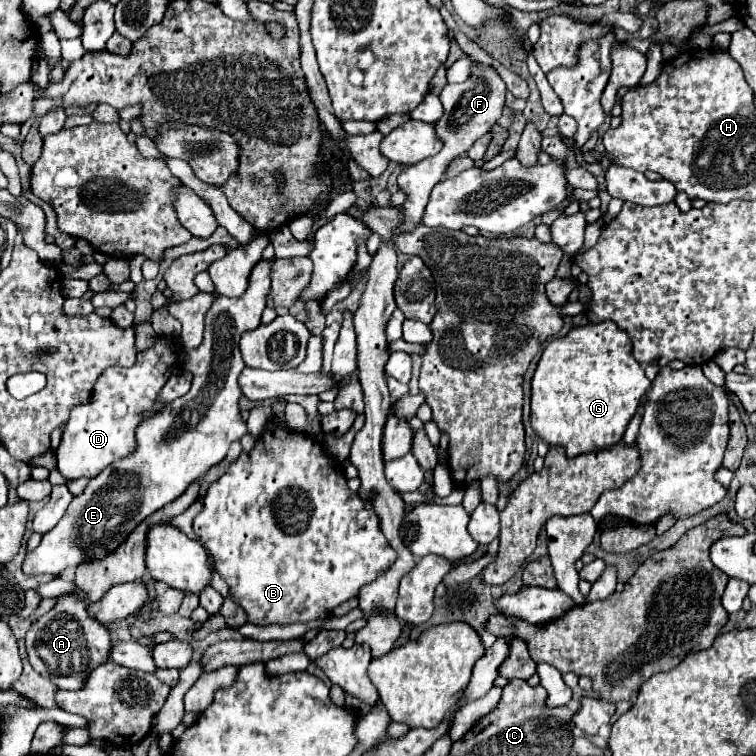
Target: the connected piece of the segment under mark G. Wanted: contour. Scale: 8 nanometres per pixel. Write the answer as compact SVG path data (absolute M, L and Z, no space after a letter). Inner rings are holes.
M603 321L597 325L573 327L565 337L551 341L537 363L531 381L531 427L547 445L563 447L569 459L581 453L609 449L621 441L649 387L651 381L631 355L631 339L615 323Z

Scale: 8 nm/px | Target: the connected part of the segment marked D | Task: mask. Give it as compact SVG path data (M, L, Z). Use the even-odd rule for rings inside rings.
M157 339L145 351L137 353L137 361L129 369L109 367L97 379L91 401L75 407L69 421L63 427L61 443L57 447L57 469L67 479L87 477L93 479L107 465L135 453L135 429L155 413L163 411L163 403L157 401L159 391L177 373L177 361L183 355L183 347L171 339Z

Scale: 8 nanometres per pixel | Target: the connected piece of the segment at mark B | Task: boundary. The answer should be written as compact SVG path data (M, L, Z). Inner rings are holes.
M271 423L263 431L263 435L257 439L255 447L249 453L241 453L239 459L229 465L227 473L209 485L207 495L203 499L203 511L195 517L193 529L199 535L199 539L203 541L203 545L215 557L217 571L229 585L229 593L231 593L233 601L247 613L247 623L253 623L253 625L291 625L291 623L311 623L311 621L327 619L337 605L357 597L359 589L363 585L371 583L379 573L383 573L395 561L395 551L391 549L391 545L387 545L387 539L383 537L383 533L379 529L377 515L373 513L373 509L369 509L365 505L365 501L357 493L353 493L347 487L347 479L343 475L343 465L335 457L331 457L325 451L323 443L319 443L317 439L313 439L305 433L291 431L277 423Z

